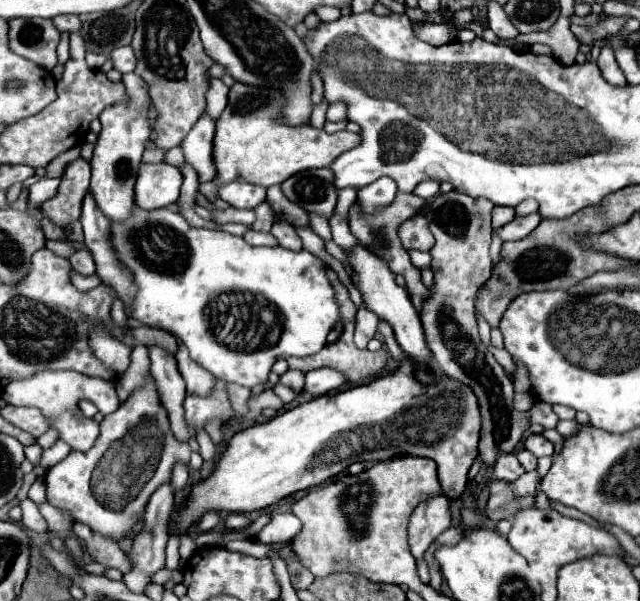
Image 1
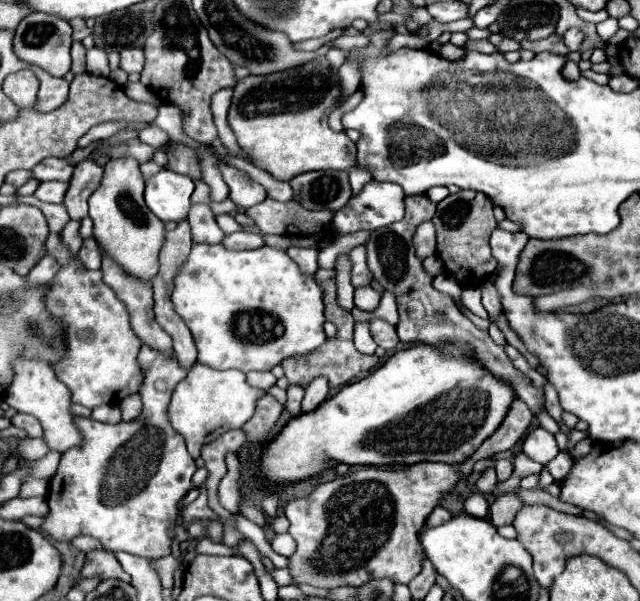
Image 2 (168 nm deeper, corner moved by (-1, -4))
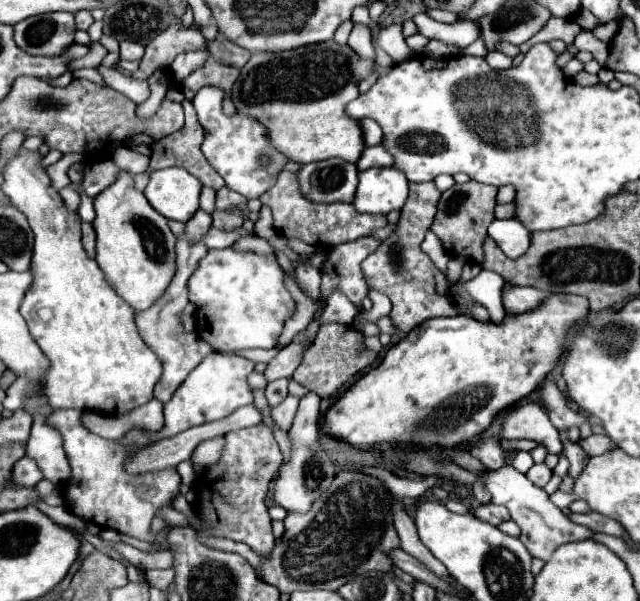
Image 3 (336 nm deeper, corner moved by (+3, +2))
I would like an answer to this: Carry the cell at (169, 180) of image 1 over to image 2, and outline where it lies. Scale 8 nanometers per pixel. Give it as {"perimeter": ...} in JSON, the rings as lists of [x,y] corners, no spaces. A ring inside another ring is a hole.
{"perimeter":[[[160,169],[146,181],[144,201],[160,221],[180,221],[188,215],[192,191],[194,183],[188,175]]]}

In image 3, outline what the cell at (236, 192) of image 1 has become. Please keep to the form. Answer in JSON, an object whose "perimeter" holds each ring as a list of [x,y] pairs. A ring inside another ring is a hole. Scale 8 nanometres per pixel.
{"perimeter":[[[210,85],[210,87],[200,89],[196,93],[196,97],[192,99],[200,125],[206,131],[206,137],[202,143],[202,153],[208,159],[208,163],[222,175],[228,189],[232,189],[248,199],[256,199],[276,183],[276,177],[284,169],[288,159],[272,145],[268,129],[260,121],[256,121],[254,117],[250,117],[246,113],[226,115],[222,111],[224,97],[226,97],[224,89]],[[260,155],[268,155],[272,159],[272,163],[268,167],[260,167],[260,163],[258,163]]]}

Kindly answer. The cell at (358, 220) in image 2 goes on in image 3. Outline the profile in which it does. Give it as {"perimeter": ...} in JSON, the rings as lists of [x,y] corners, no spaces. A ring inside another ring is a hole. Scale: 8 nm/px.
{"perimeter":[[[370,167],[360,171],[354,207],[362,213],[384,213],[402,209],[408,197],[408,179],[396,167]]]}

